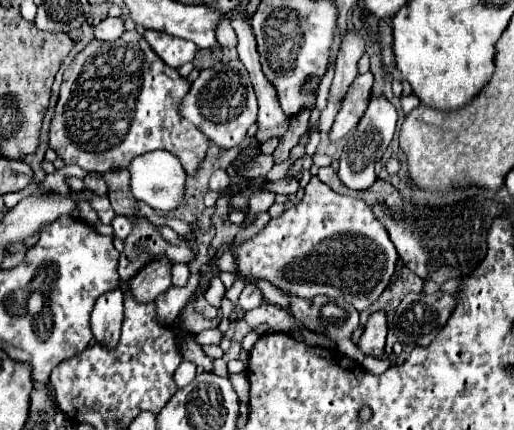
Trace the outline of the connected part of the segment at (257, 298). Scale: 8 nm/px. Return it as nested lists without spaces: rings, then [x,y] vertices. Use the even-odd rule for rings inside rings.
[[[245,285],[241,297],[239,297],[239,305],[243,311],[251,311],[255,307],[259,307],[263,303],[263,295],[255,285]]]

